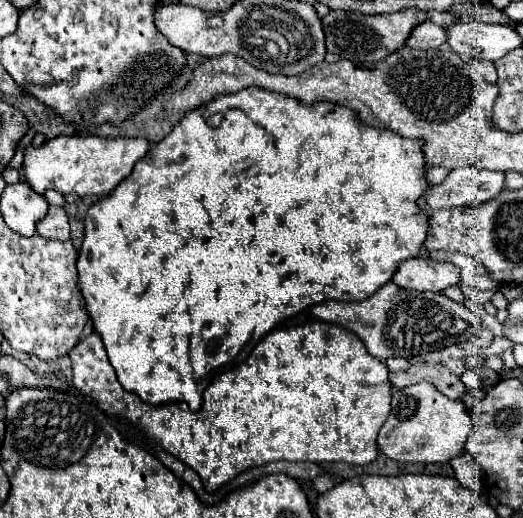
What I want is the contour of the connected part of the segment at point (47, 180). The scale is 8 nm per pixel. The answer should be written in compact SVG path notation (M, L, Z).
M56 136L40 148L28 148L24 156L24 180L38 192L54 188L62 194L110 194L134 168L134 162L144 158L150 148L146 138L100 138L100 136Z

